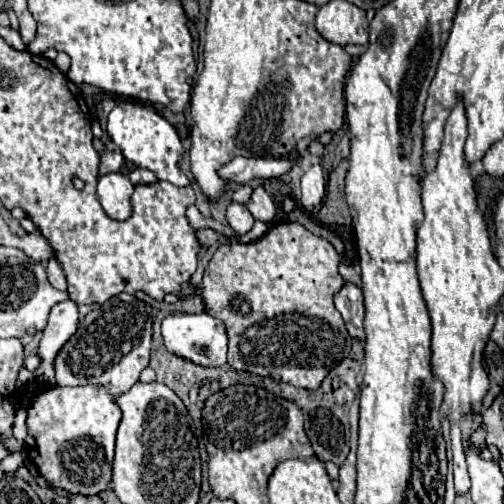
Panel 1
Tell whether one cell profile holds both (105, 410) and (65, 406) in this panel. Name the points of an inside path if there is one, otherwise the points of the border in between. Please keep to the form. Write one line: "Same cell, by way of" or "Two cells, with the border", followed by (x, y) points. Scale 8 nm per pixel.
Same cell, by way of (88, 399)

